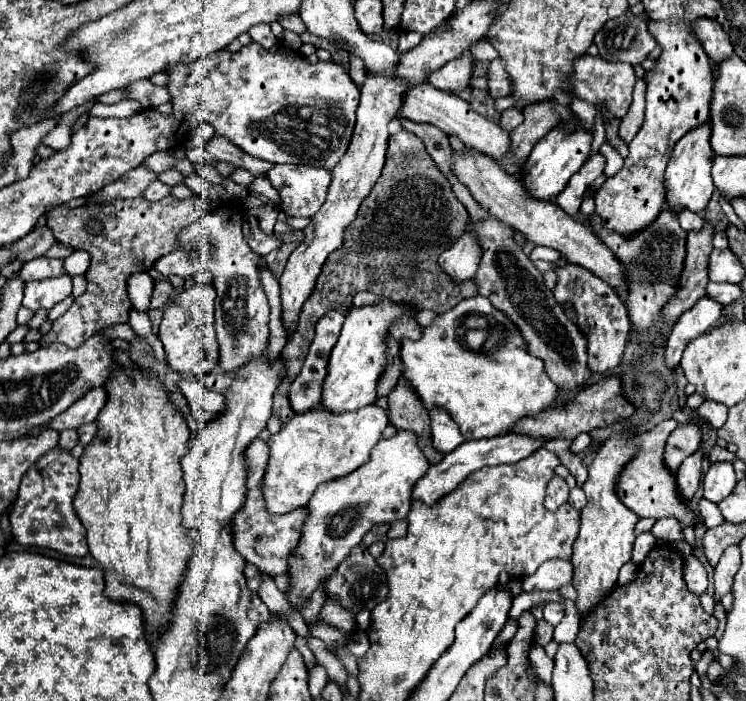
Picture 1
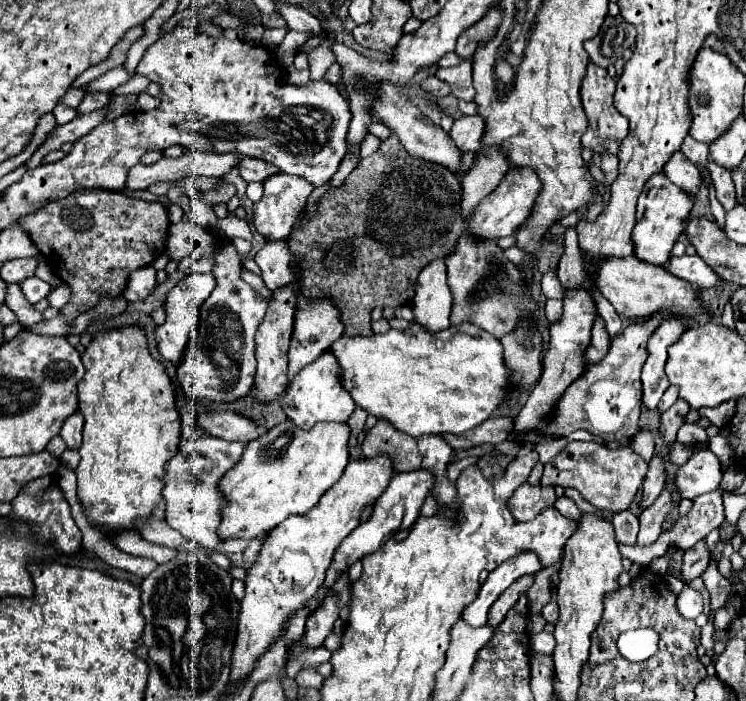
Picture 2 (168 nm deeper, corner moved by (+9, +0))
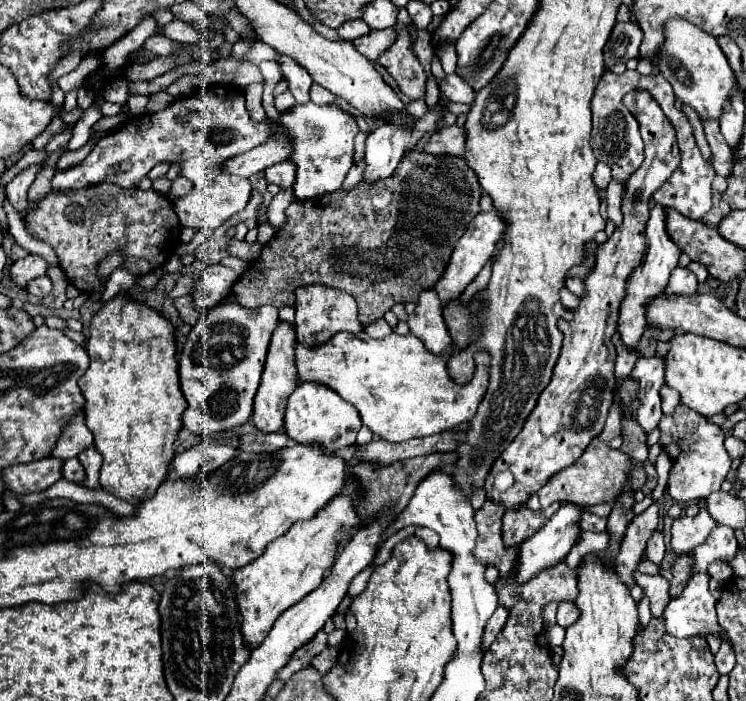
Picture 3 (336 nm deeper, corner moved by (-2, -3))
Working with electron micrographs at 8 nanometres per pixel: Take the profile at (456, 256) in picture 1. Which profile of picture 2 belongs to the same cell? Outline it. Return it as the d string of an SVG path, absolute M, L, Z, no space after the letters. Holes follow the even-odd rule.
M434 259L432 263L428 263L428 267L424 267L424 271L420 273L418 281L416 281L416 295L414 295L414 303L412 303L412 311L414 311L414 321L418 321L420 325L424 325L428 331L442 331L446 327L450 327L450 307L452 307L452 295L446 283L446 261L444 259Z

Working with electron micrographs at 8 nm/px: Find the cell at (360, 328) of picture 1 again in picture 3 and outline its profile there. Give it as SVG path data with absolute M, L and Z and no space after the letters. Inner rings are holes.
M315 382L301 384L287 402L285 412L285 434L299 442L299 444L317 444L321 450L327 450L329 454L337 454L341 448L353 446L355 436L361 428L361 418L357 410L339 398L339 394L331 392L327 386L319 386Z

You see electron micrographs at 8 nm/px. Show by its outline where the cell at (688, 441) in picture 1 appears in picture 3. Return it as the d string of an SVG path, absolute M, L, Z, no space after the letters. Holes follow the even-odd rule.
M651 504L645 512L635 516L633 522L627 526L627 534L621 542L621 550L615 558L615 572L619 574L623 584L629 588L635 586L633 572L637 570L645 544L651 538L651 534L655 532L657 522L659 522L659 506Z

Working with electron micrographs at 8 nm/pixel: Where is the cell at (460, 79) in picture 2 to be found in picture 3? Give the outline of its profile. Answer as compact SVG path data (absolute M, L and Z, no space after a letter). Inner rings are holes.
M449 74L439 82L439 92L445 100L449 102L461 102L461 104L471 104L475 100L475 92L467 90L469 84L463 82L457 74Z

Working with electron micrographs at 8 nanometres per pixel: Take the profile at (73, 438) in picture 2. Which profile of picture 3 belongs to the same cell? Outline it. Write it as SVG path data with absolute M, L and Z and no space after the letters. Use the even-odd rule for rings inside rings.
M89 448L79 454L79 460L85 468L85 480L81 482L85 488L101 488L99 484L99 468L101 468L101 454L95 448Z

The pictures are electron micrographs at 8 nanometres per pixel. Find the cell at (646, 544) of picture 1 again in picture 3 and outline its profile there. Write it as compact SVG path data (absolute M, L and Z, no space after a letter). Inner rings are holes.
M635 572L635 582L643 588L649 598L651 618L659 618L670 601L668 595L669 582L661 575L648 575Z

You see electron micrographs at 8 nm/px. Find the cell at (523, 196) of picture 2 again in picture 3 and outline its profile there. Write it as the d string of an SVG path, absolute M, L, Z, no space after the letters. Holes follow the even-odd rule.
M491 210L487 214L477 214L473 218L473 222L467 226L463 238L459 238L459 242L455 244L447 272L443 272L443 278L439 278L439 282L435 284L435 290L439 290L439 298L443 298L445 304L459 298L463 294L463 290L467 288L467 284L471 284L475 280L475 276L485 266L485 262L495 254L497 242L503 238L503 232L505 232L505 222L495 210Z

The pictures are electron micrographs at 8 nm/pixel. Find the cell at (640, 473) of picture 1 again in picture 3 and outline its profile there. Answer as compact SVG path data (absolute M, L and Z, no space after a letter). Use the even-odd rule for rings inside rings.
M595 438L587 446L583 456L577 462L573 462L571 466L567 466L567 470L553 474L547 480L547 484L537 492L537 496L541 500L541 508L551 506L553 502L573 502L573 504L581 504L581 506L593 506L593 504L601 504L601 502L613 504L615 498L621 494L627 480L633 490L639 490L645 484L643 466L631 468L631 462L627 460L627 456L621 450L613 450L603 440Z

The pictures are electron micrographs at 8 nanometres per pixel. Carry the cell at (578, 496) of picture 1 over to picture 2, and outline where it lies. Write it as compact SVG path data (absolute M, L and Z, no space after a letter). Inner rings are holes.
M566 495L558 497L556 503L554 503L554 507L556 507L564 517L568 517L568 519L572 519L572 521L578 521L580 515L582 515L580 509L576 507L576 503L574 503L570 497L566 497Z

